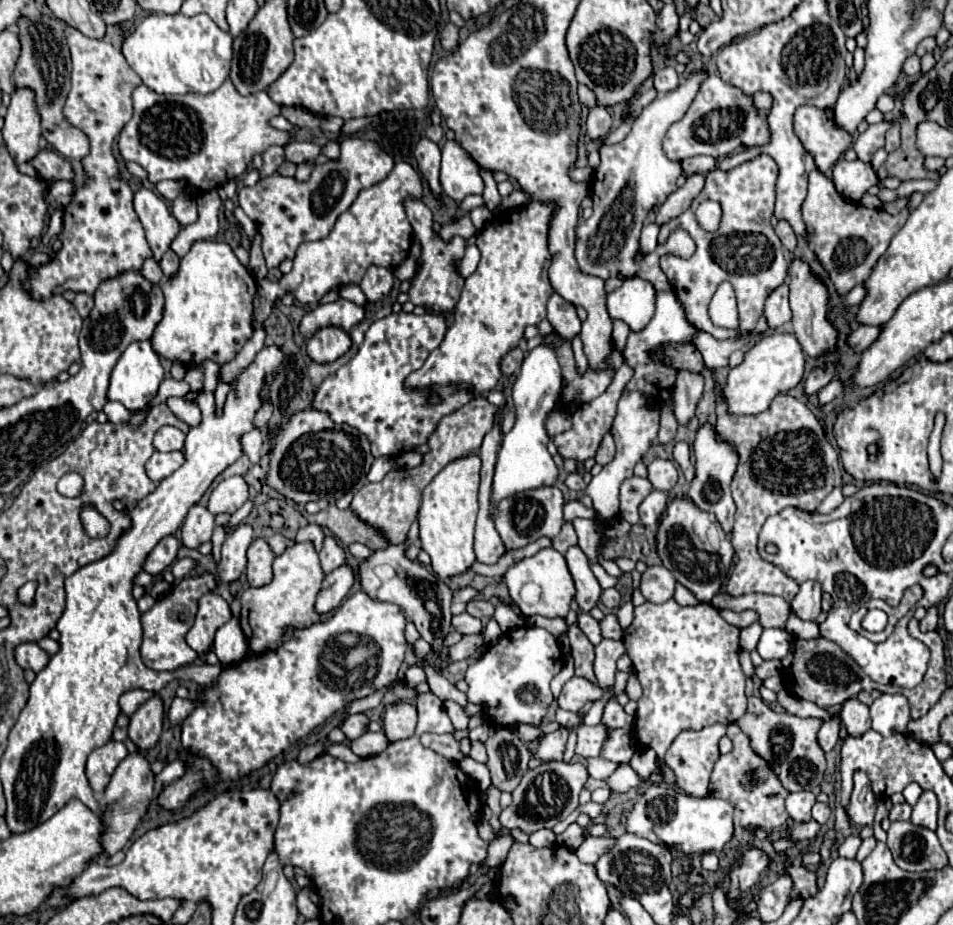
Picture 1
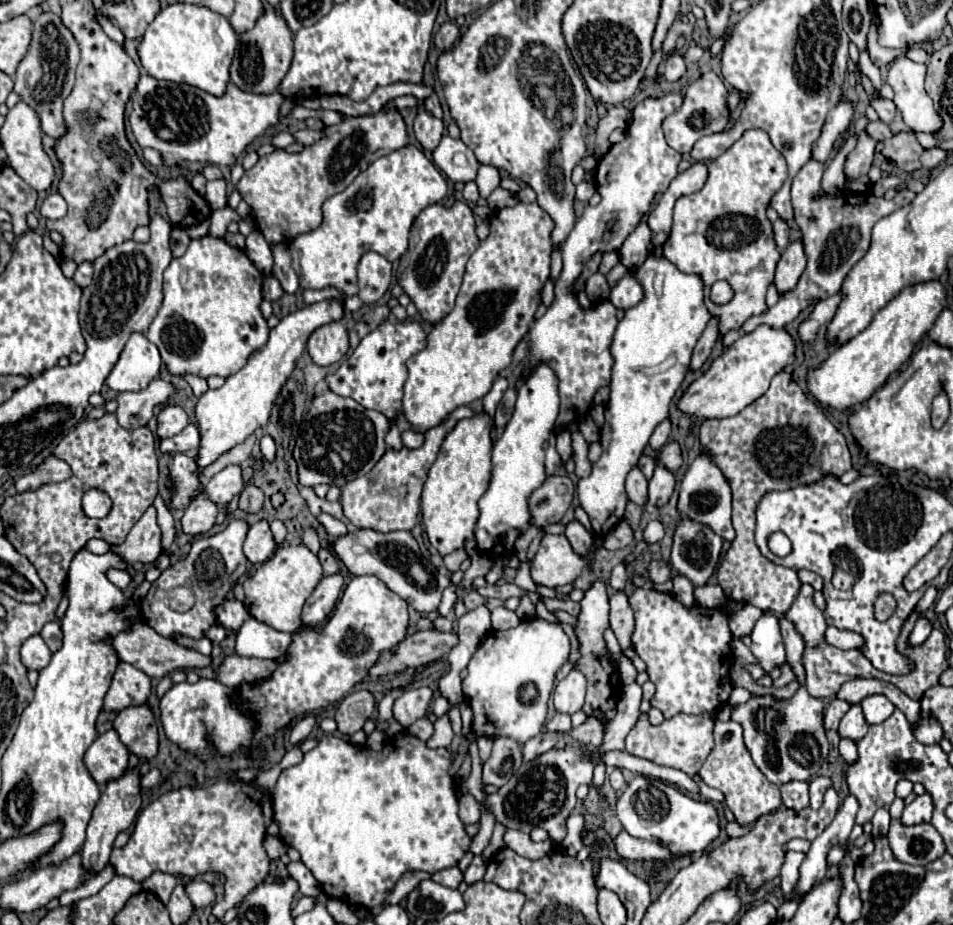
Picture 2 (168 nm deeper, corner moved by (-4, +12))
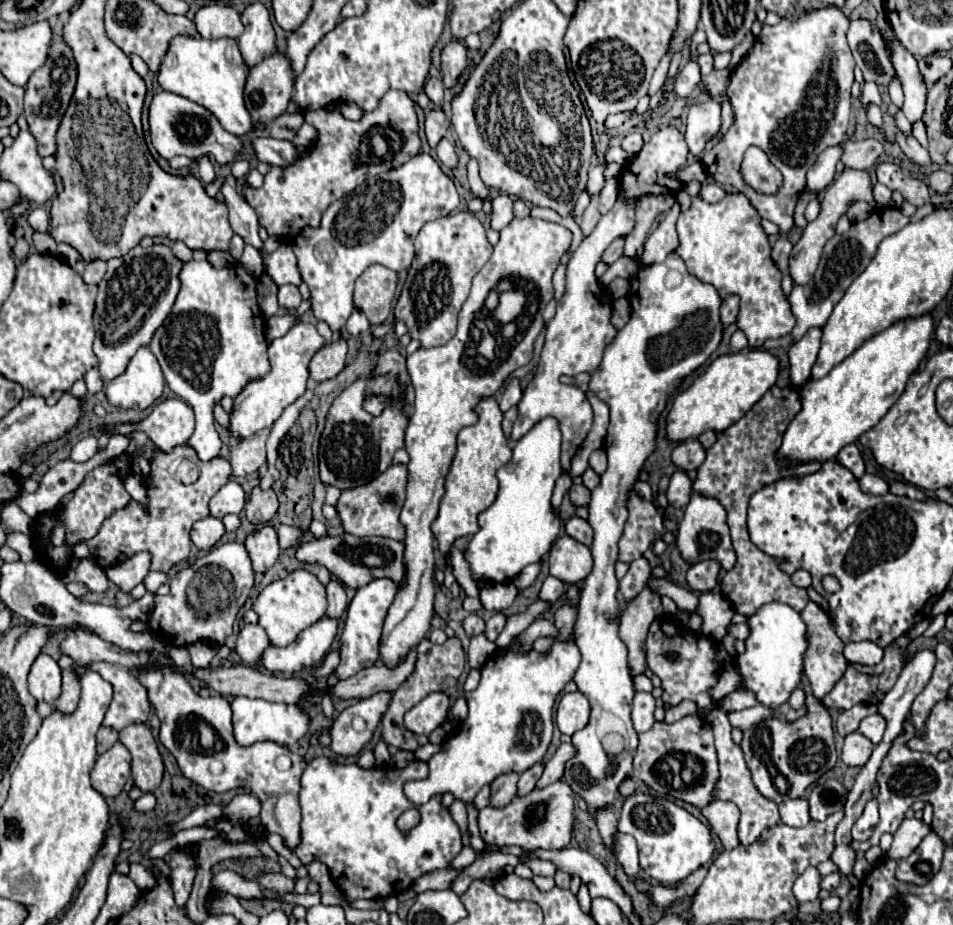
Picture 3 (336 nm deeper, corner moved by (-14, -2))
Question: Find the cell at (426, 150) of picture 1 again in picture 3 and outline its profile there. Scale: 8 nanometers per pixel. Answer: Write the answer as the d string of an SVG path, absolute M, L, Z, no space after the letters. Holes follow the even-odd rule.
M432 108L426 112L426 138L428 138L428 144L434 148L438 144L440 138L446 136L446 116L440 108Z

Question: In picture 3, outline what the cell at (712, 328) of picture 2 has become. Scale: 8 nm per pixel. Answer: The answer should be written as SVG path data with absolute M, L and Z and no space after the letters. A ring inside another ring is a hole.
M730 294L730 296L722 302L720 314L722 314L722 324L724 324L724 326L736 322L736 316L738 316L738 300L740 300L740 298L736 298L736 294Z

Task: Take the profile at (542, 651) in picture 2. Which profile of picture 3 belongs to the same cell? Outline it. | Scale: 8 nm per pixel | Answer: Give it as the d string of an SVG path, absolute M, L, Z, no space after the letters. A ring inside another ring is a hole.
M556 642L552 646L552 652L542 656L538 652L528 652L528 654L516 654L516 652L500 652L492 656L484 668L482 668L482 678L476 690L466 694L468 700L468 716L458 724L458 732L454 730L442 744L440 752L436 752L428 760L430 776L428 780L416 780L416 782L406 782L404 784L404 794L408 796L410 802L416 806L424 804L430 800L434 794L446 794L450 792L454 798L470 804L474 796L480 792L482 786L490 784L494 778L500 774L516 772L522 774L530 766L542 762L548 744L552 740L552 710L558 694L562 692L564 684L572 680L576 668L580 664L580 650L574 642Z

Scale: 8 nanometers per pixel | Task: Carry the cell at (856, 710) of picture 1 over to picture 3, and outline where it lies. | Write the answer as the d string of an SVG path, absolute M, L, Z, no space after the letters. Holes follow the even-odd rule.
M852 732L844 738L844 748L842 748L842 762L846 766L864 766L874 750L874 744L862 736L860 732Z

